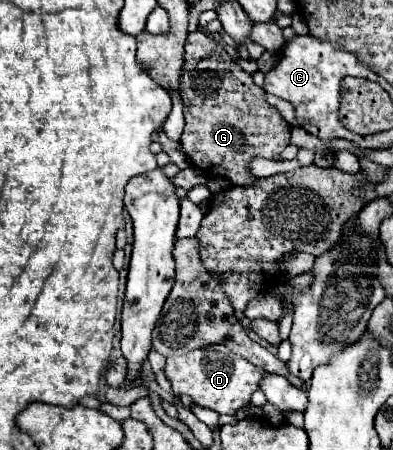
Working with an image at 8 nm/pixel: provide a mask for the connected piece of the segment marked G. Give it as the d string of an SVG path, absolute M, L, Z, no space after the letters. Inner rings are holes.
M197 30L187 36L179 94L185 104L185 130L181 134L185 156L193 166L205 170L209 176L227 178L233 186L255 184L257 178L249 172L249 162L253 158L279 160L291 140L289 124L265 100L265 92L205 32Z

